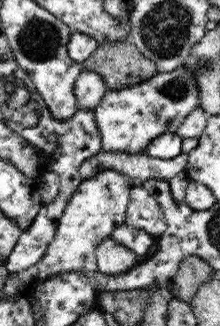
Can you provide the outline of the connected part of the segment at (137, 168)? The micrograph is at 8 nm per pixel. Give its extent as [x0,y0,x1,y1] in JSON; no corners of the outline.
[78,138,198,184]

